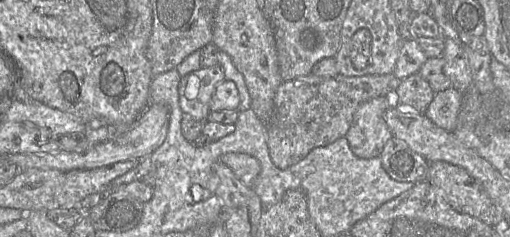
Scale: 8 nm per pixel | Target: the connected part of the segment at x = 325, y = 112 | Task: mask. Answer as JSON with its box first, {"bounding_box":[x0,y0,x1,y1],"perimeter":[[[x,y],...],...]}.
{"bounding_box":[265,72,399,169],"perimeter":[[[311,72],[283,81],[275,94],[272,117],[265,123],[271,161],[279,169],[286,169],[305,158],[314,148],[346,137],[358,107],[376,97],[392,96],[399,83],[393,73],[324,78]]]}

